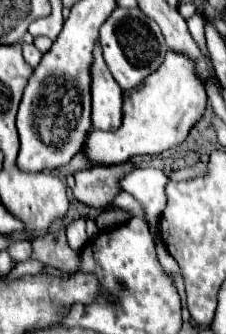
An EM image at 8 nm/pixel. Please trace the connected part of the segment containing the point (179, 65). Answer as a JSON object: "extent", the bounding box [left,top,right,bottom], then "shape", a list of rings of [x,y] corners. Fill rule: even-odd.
{"extent":[85,51,207,165],"shape":[[[169,51],[161,69],[151,73],[139,89],[123,93],[123,125],[119,131],[91,131],[85,151],[93,163],[117,165],[133,155],[157,155],[185,141],[189,131],[199,123],[205,113],[207,93],[193,59],[179,51]]]}

